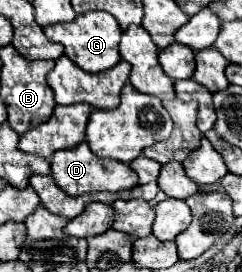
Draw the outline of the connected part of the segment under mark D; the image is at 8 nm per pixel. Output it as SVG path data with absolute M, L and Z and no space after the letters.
M85 141L75 147L57 151L51 157L51 175L57 185L69 195L83 195L89 191L123 191L137 185L137 173L127 163L119 163L115 159L99 159L97 155L91 155L91 149Z

